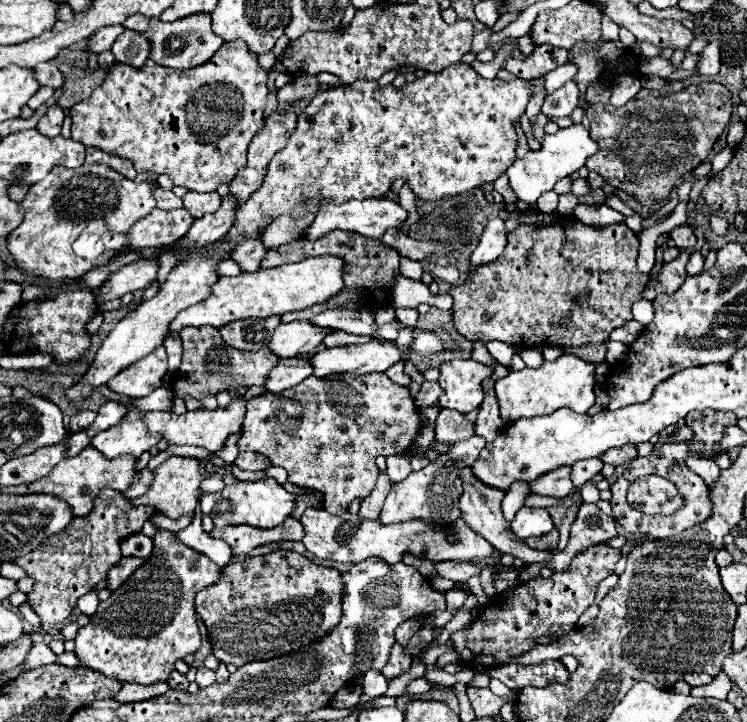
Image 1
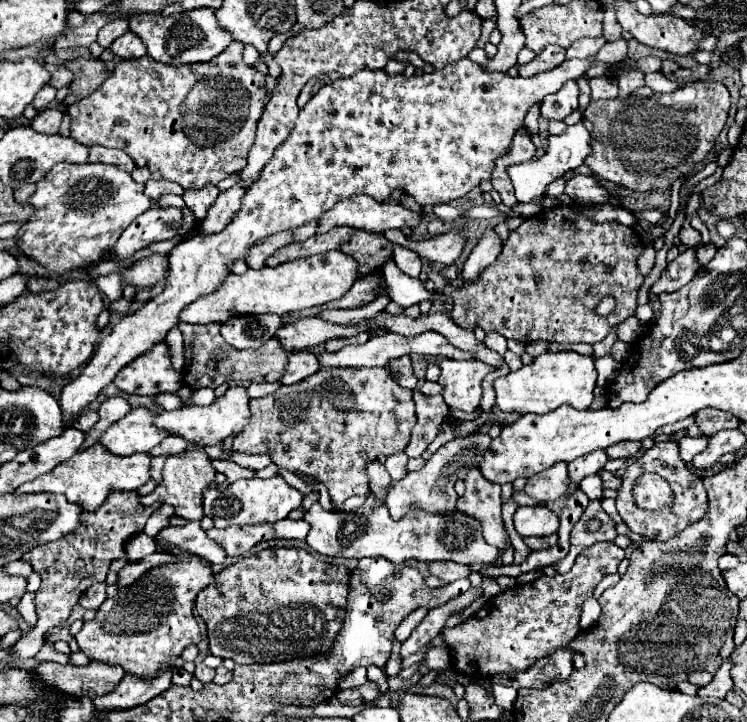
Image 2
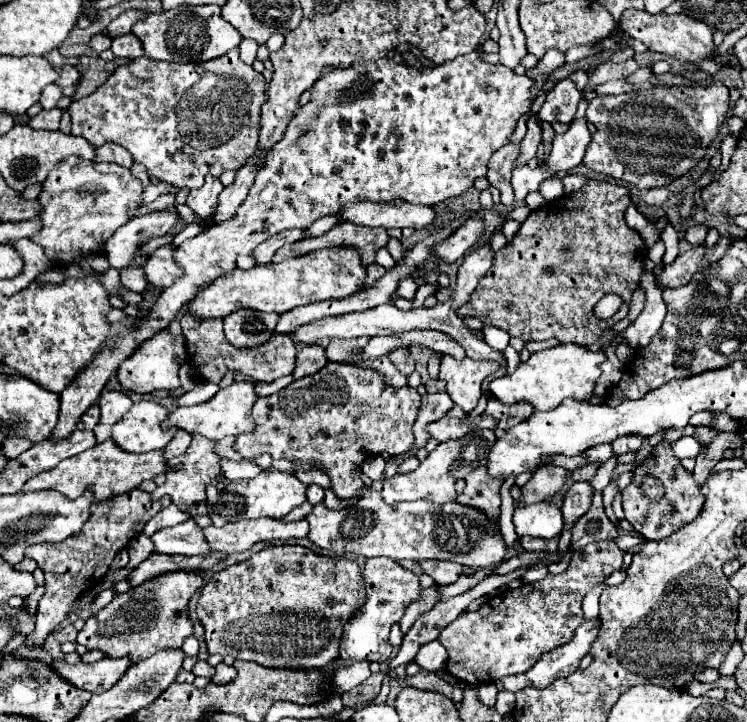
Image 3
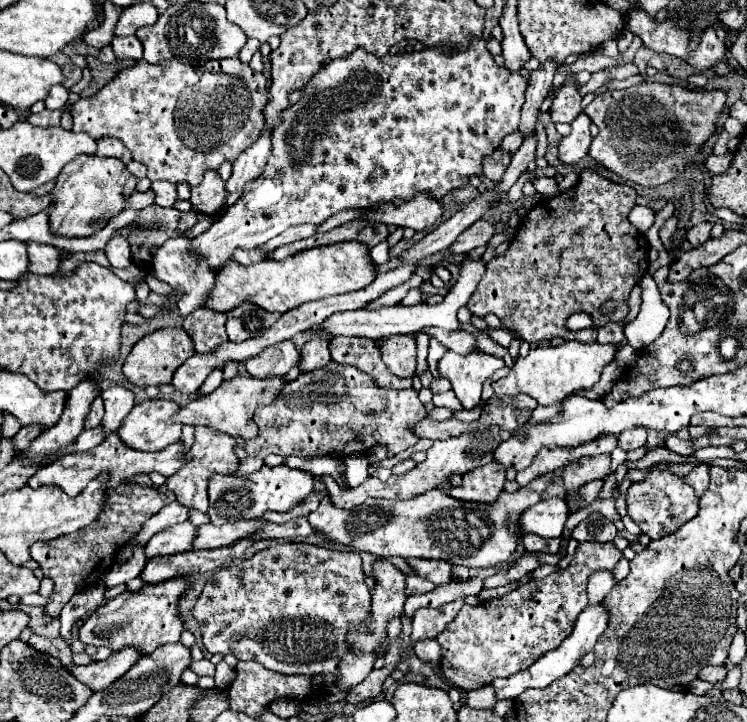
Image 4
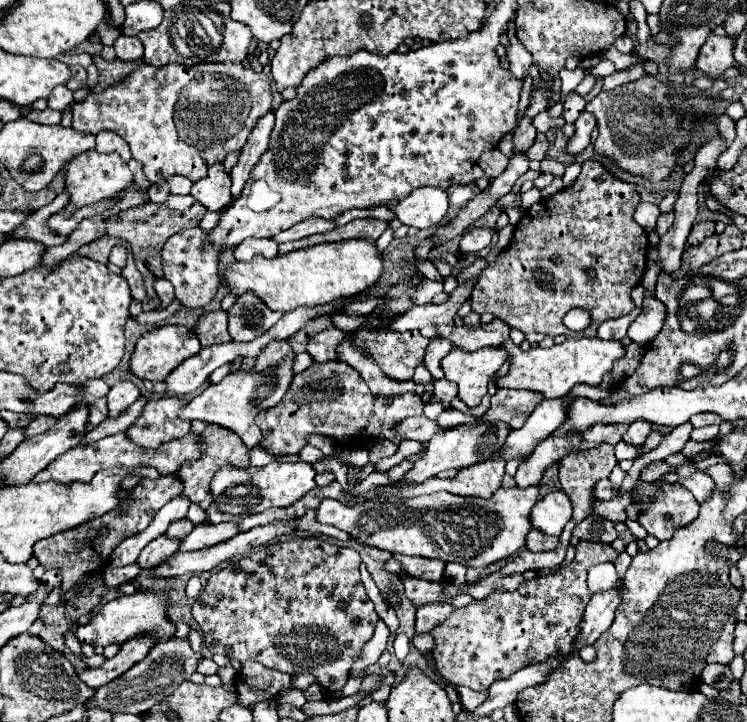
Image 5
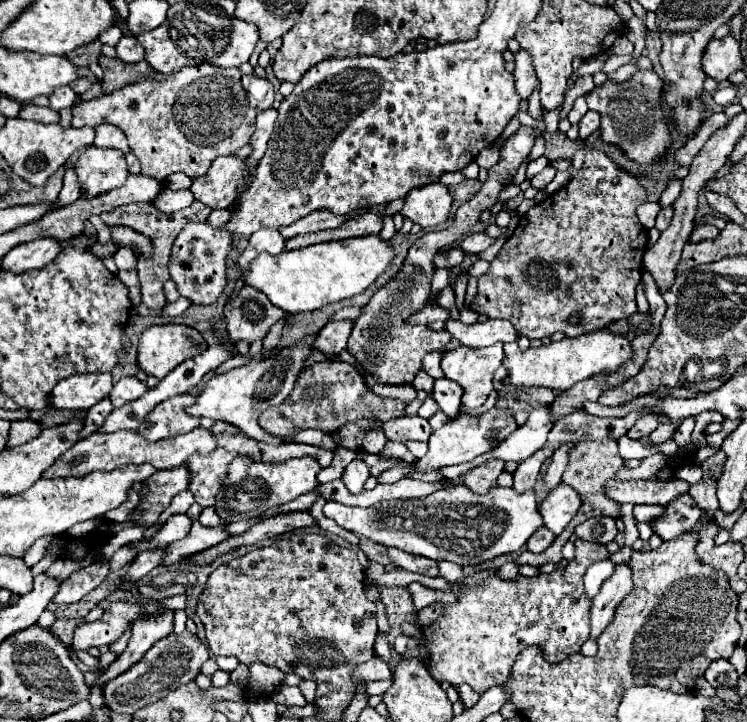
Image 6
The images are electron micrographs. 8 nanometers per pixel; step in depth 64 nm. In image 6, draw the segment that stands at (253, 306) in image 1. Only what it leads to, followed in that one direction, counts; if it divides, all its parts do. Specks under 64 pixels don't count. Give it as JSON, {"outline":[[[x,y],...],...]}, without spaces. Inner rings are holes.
{"outline":[[[380,236],[348,238],[338,242],[322,242],[300,250],[284,250],[278,256],[260,254],[252,260],[248,272],[240,274],[246,286],[264,292],[268,300],[286,314],[318,310],[330,302],[362,294],[390,264],[394,250]]]}

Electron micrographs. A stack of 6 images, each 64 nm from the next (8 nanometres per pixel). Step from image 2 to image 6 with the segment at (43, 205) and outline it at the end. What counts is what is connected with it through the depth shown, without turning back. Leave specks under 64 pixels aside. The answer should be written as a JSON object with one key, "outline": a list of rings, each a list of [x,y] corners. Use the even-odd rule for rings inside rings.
{"outline":[[[86,148],[74,164],[82,198],[96,198],[104,192],[120,188],[128,178],[124,154],[114,148]]]}

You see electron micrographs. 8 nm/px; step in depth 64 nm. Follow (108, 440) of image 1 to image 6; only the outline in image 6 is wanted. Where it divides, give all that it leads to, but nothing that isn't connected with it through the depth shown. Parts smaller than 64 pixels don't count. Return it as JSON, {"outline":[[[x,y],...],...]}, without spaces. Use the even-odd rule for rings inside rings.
{"outline":[[[180,394],[180,396],[160,402],[154,408],[154,412],[150,412],[146,416],[144,424],[140,424],[140,428],[136,432],[140,432],[140,436],[144,436],[150,442],[158,442],[158,440],[180,436],[180,434],[194,430],[198,426],[200,418],[186,414],[186,408],[194,400],[196,398],[190,394]]]}

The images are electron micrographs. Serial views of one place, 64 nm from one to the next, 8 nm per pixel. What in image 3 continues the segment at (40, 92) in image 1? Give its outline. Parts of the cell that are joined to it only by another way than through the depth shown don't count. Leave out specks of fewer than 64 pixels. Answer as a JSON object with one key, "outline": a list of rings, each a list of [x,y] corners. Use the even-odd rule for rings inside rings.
{"outline":[[[50,84],[48,88],[44,88],[38,104],[44,108],[44,110],[50,110],[56,106],[56,102],[62,98],[62,88],[56,86],[56,84]]]}

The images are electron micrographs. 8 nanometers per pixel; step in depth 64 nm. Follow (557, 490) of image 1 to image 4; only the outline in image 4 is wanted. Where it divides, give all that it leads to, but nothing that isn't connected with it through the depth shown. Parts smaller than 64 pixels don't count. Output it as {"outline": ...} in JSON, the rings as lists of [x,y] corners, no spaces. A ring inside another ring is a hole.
{"outline":[[[552,472],[538,476],[514,494],[502,492],[496,504],[462,502],[442,494],[440,490],[432,490],[412,500],[370,498],[352,510],[340,510],[330,502],[328,496],[324,496],[320,500],[320,506],[308,514],[308,520],[320,536],[340,546],[348,546],[350,550],[386,558],[442,558],[452,564],[480,570],[512,560],[512,554],[516,552],[516,542],[520,538],[518,518],[526,508],[536,504],[538,498],[542,498],[544,490],[552,484],[552,480]]]}

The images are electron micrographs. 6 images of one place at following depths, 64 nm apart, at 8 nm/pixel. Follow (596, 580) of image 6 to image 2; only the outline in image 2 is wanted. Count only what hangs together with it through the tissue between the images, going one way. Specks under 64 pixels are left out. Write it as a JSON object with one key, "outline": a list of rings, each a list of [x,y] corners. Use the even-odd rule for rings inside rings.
{"outline":[[[588,598],[588,600],[584,602],[584,606],[582,606],[580,628],[582,628],[582,630],[588,630],[590,626],[596,624],[598,616],[600,616],[600,604],[598,604],[598,600],[596,600],[596,598]]]}

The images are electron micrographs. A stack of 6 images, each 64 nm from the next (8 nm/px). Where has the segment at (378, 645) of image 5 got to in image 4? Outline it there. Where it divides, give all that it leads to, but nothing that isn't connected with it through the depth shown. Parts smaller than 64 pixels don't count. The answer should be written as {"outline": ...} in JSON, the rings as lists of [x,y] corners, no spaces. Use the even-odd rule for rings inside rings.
{"outline":[[[366,654],[366,656],[352,656],[352,660],[340,660],[340,680],[336,682],[336,686],[340,690],[350,690],[356,684],[360,684],[370,672],[372,672],[372,664],[376,660],[376,654]]]}

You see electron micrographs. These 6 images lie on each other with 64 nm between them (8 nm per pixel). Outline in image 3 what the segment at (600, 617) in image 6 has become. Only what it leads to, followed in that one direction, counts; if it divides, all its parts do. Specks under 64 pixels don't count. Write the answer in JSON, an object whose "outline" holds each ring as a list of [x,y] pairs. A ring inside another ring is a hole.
{"outline":[[[584,620],[582,626],[576,630],[572,642],[556,648],[554,652],[544,654],[534,664],[534,668],[530,668],[528,672],[520,674],[520,676],[506,676],[504,680],[494,680],[498,690],[504,688],[504,690],[518,692],[518,690],[528,688],[528,686],[546,688],[556,678],[570,676],[578,668],[582,656],[588,654],[590,644],[596,638],[598,630],[600,630],[600,620],[592,620],[592,622]]]}

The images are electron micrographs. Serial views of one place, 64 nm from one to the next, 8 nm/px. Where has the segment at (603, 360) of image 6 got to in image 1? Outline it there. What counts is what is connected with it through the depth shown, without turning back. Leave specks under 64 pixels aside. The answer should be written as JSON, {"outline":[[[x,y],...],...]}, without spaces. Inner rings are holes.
{"outline":[[[562,354],[554,362],[544,362],[542,368],[524,368],[510,372],[496,382],[496,398],[500,404],[500,418],[504,424],[512,424],[518,418],[532,418],[552,414],[558,408],[570,408],[578,414],[586,414],[594,406],[594,364],[584,362],[572,354]]]}

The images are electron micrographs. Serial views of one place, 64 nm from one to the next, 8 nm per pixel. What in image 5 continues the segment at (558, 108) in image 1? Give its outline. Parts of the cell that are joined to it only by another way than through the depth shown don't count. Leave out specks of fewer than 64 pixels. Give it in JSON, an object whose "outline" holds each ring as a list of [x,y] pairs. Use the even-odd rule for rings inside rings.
{"outline":[[[572,90],[572,92],[564,98],[562,104],[564,104],[564,110],[562,110],[560,116],[562,116],[566,122],[576,122],[578,116],[584,112],[584,106],[586,106],[584,98],[578,96],[576,90]]]}

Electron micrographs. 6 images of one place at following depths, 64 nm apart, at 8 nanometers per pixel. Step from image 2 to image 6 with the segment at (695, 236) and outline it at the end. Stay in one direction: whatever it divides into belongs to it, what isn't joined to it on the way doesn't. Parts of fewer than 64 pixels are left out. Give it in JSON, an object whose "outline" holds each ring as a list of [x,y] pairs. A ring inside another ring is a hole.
{"outline":[[[702,224],[702,226],[696,226],[694,232],[690,234],[690,242],[702,242],[702,240],[708,240],[708,238],[714,238],[718,234],[718,228],[712,226],[712,224]]]}

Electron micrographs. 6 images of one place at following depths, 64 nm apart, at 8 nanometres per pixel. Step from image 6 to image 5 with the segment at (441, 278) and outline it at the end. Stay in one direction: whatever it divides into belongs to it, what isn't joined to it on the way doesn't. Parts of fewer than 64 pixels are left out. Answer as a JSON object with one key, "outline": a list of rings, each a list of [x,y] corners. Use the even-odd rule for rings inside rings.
{"outline":[[[424,278],[422,282],[414,289],[411,300],[416,305],[430,303],[435,295],[443,292],[444,281],[432,281]]]}

